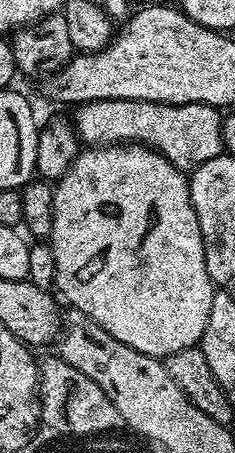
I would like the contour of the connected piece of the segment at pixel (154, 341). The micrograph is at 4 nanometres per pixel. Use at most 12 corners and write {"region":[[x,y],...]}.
{"region":[[88,147],[52,189],[55,290],[161,361],[214,284],[185,172]]}

